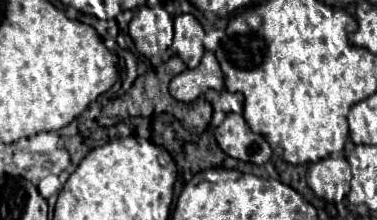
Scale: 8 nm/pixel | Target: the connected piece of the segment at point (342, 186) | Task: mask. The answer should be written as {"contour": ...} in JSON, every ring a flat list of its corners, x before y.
{"contour":[[325,158,313,164,307,172,307,184,311,190,327,202,340,203,349,192,352,179,349,162,341,158]]}

